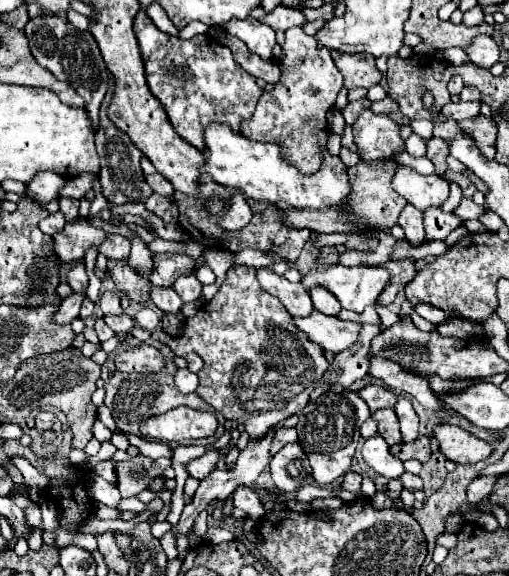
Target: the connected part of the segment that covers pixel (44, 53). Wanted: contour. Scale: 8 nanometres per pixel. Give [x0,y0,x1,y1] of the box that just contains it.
[24,16,108,130]

